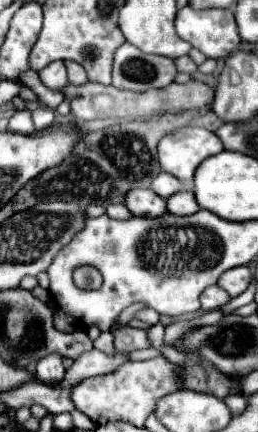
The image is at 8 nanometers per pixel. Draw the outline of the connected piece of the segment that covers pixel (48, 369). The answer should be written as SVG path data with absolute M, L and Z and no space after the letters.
M49 353L37 363L37 377L43 383L55 383L65 377L65 367L63 367L63 357L59 353Z

